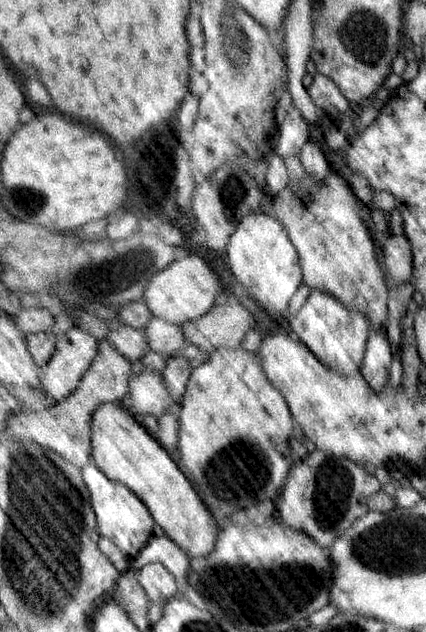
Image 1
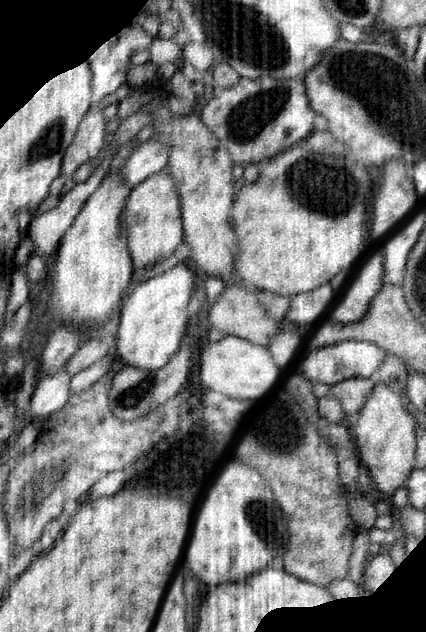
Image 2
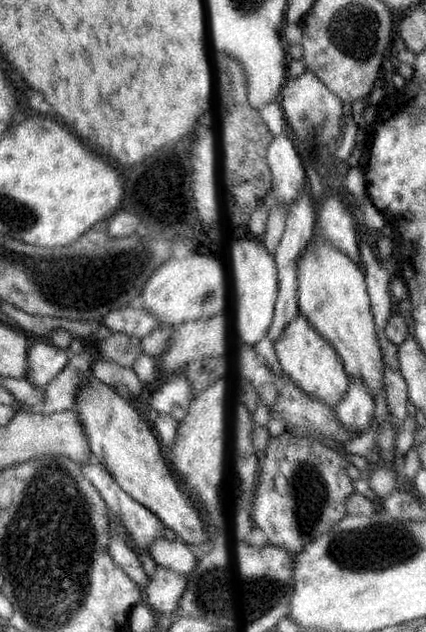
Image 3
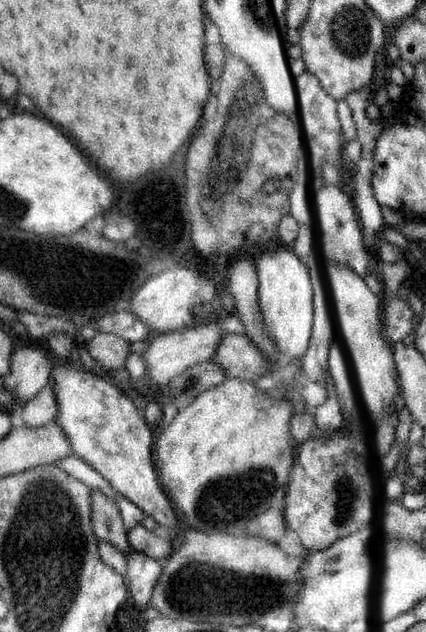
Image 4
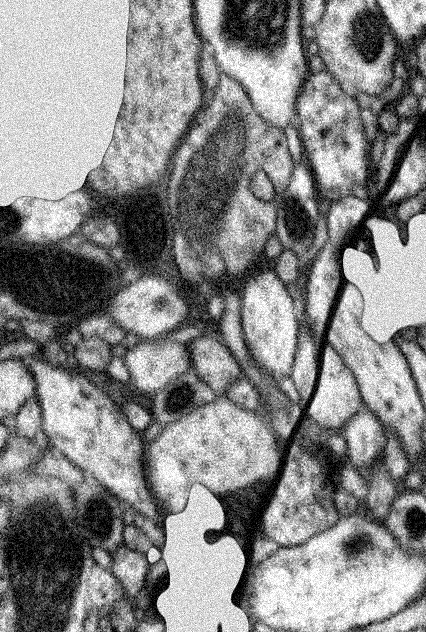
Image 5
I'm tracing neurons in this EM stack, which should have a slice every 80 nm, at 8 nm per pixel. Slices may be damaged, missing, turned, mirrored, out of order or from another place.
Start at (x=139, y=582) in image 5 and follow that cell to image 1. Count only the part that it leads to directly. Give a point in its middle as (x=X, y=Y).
(x=159, y=583)

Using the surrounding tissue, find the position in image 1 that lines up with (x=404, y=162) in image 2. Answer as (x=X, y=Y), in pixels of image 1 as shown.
(x=190, y=552)

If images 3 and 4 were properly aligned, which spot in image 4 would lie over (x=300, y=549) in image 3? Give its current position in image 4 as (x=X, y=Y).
(x=331, y=546)

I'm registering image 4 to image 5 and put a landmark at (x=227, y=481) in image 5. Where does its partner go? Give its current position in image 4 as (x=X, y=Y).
(x=226, y=472)

